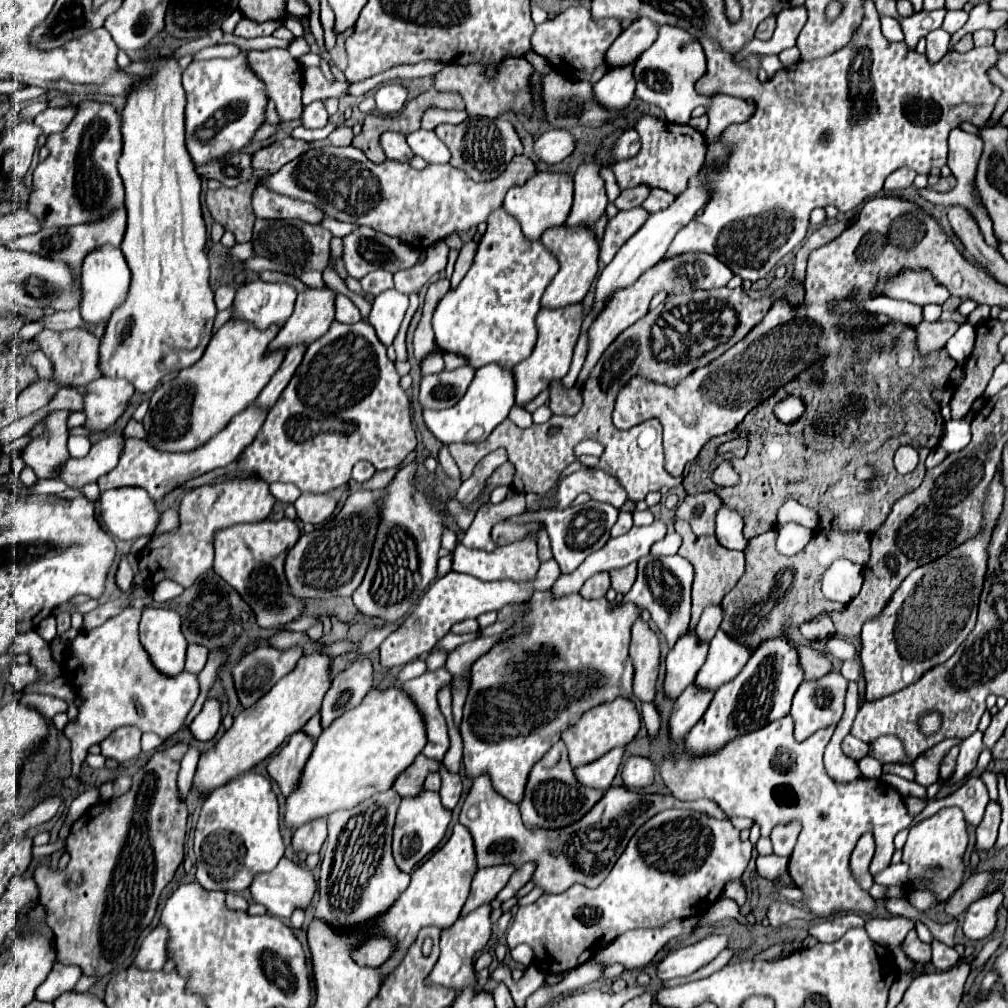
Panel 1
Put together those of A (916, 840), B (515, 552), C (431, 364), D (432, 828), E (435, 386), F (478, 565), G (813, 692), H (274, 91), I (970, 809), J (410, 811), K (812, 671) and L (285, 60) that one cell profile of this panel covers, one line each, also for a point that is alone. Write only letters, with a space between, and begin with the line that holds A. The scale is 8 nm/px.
A
B F
C
D J
E
G
H L
I
K

